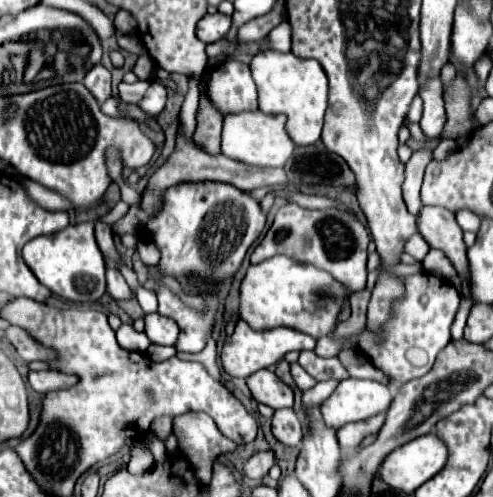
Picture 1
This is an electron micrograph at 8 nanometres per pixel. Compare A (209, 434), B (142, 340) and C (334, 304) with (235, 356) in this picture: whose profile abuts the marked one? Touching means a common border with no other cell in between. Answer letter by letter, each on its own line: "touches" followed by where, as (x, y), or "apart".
A: apart
B: apart
C: touches (277, 327)

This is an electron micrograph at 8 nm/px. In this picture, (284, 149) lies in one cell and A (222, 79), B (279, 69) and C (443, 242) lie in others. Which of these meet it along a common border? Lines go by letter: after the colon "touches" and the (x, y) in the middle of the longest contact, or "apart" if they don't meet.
A: touches (241, 111)
B: touches (285, 125)
C: apart

